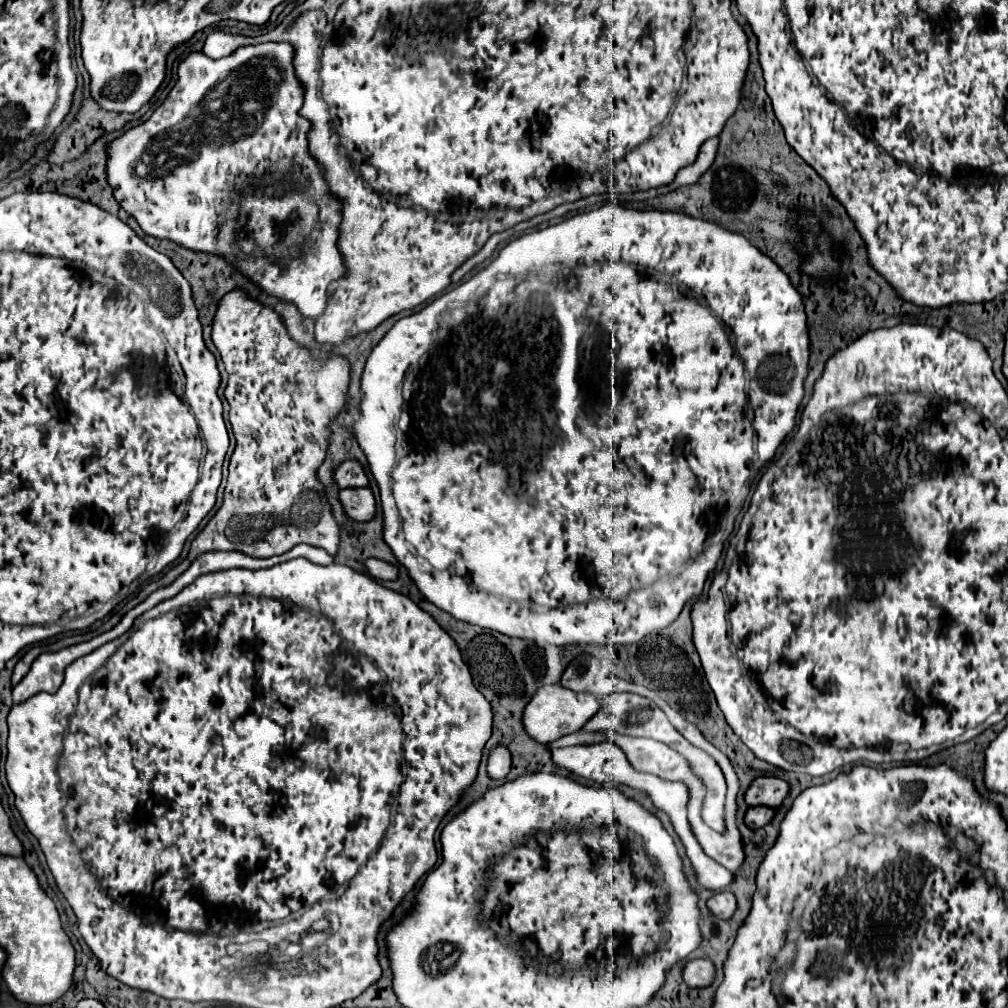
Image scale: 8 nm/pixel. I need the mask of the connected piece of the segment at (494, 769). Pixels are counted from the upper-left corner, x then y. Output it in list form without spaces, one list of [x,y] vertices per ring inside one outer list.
[[[496,747],[488,759],[488,777],[494,781],[504,781],[510,773],[510,753],[504,747]]]

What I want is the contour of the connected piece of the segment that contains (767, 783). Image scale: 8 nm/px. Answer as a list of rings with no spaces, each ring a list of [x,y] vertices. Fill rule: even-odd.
[[[758,777],[750,783],[750,787],[744,793],[746,805],[766,805],[766,807],[778,807],[782,799],[788,793],[788,783],[776,777]]]

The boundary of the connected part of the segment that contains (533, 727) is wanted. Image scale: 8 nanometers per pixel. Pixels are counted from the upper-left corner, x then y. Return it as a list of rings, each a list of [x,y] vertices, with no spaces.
[[[544,685],[534,693],[530,703],[526,705],[524,715],[522,715],[522,725],[524,725],[524,731],[534,741],[546,745],[546,743],[552,743],[564,735],[580,731],[582,725],[592,715],[596,715],[598,709],[600,709],[600,703],[592,693],[572,693],[570,689],[564,689],[560,685]]]

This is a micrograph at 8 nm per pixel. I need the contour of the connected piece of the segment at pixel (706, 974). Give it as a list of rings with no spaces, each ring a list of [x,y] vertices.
[[[692,959],[682,969],[682,979],[690,987],[710,985],[714,979],[714,965],[710,959]]]

